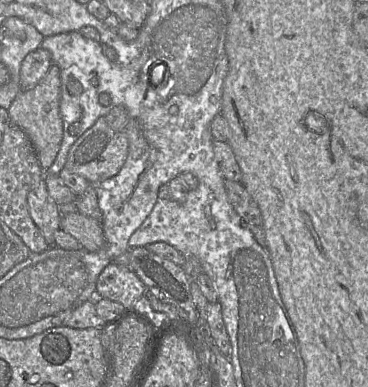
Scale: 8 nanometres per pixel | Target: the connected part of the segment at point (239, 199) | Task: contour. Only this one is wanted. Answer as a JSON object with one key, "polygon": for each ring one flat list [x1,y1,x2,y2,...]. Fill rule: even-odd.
{"polygon":[[225,179,224,185,228,200,242,223,253,233,262,248,268,252,263,220,257,203,240,182]]}

